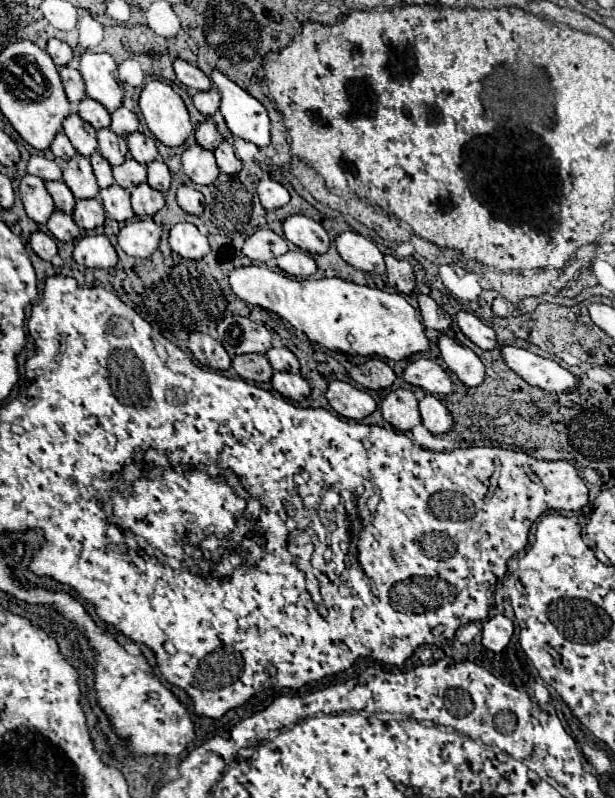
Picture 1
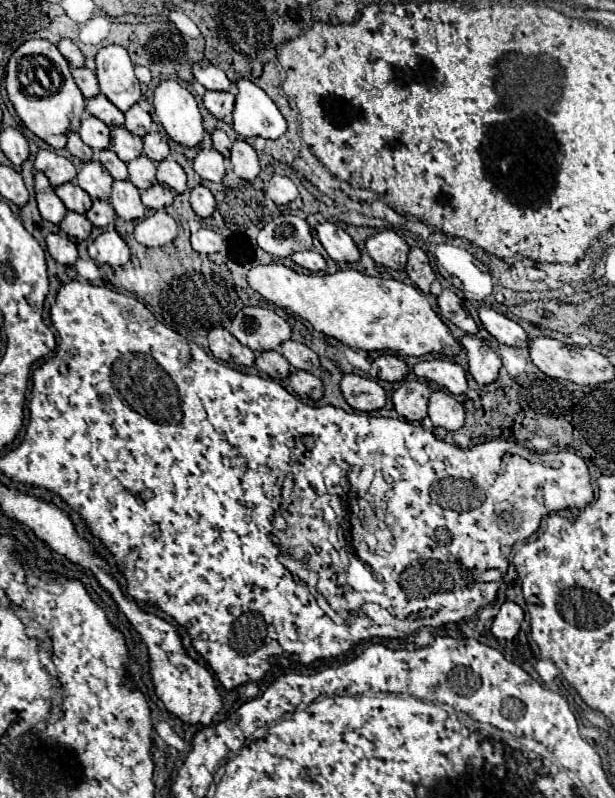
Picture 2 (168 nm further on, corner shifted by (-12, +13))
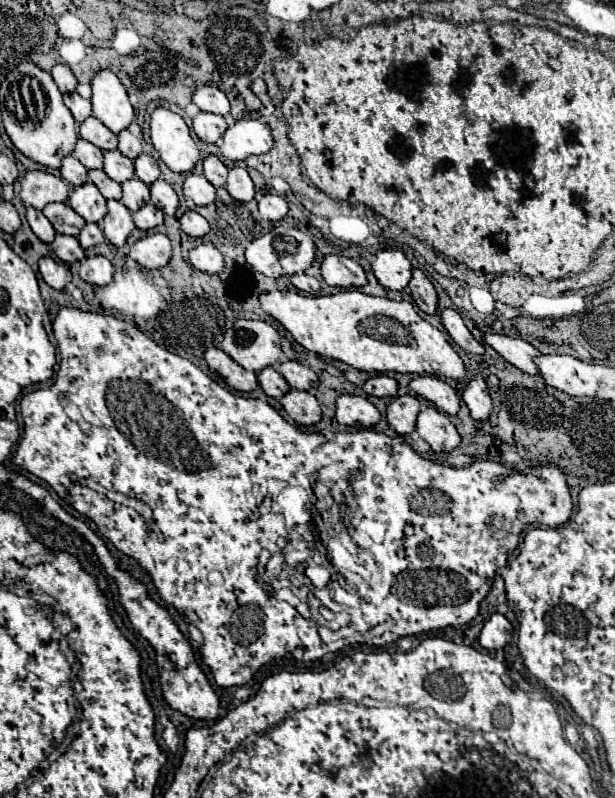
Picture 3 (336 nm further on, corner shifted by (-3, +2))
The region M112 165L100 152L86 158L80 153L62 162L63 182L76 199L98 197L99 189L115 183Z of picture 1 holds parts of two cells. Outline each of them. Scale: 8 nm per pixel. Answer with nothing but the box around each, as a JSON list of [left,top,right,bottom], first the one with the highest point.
[[89,151,115,189],[62,153,99,199]]

